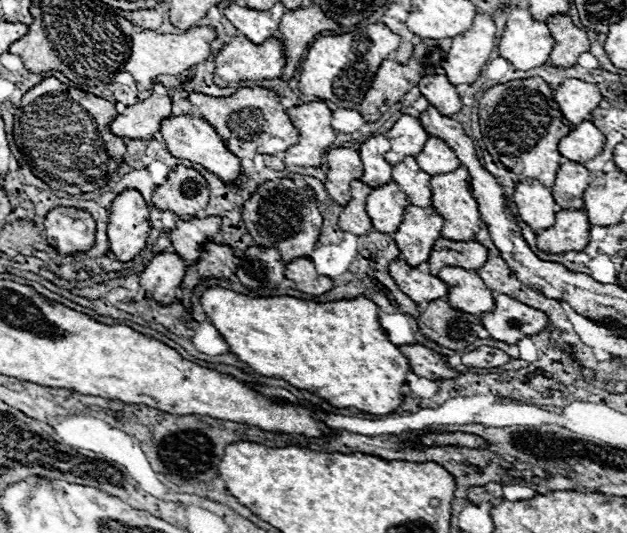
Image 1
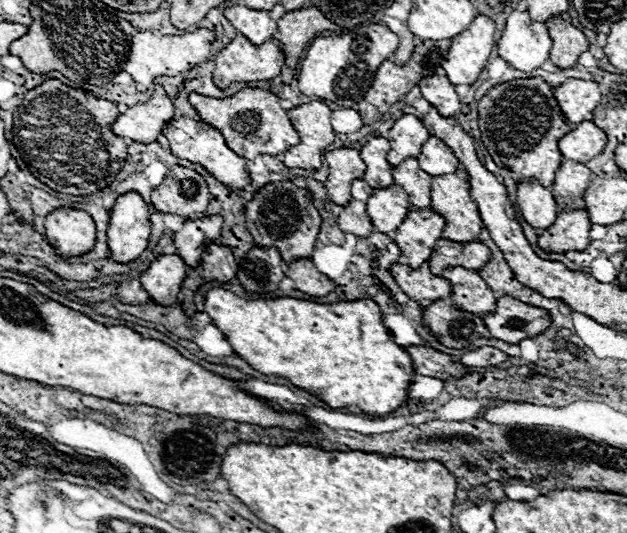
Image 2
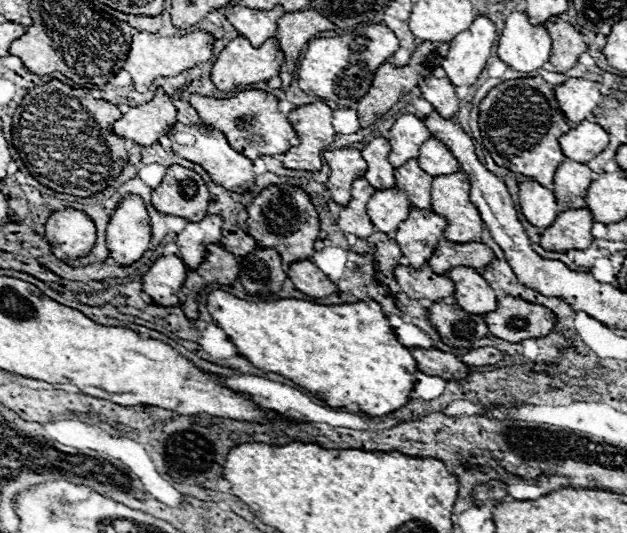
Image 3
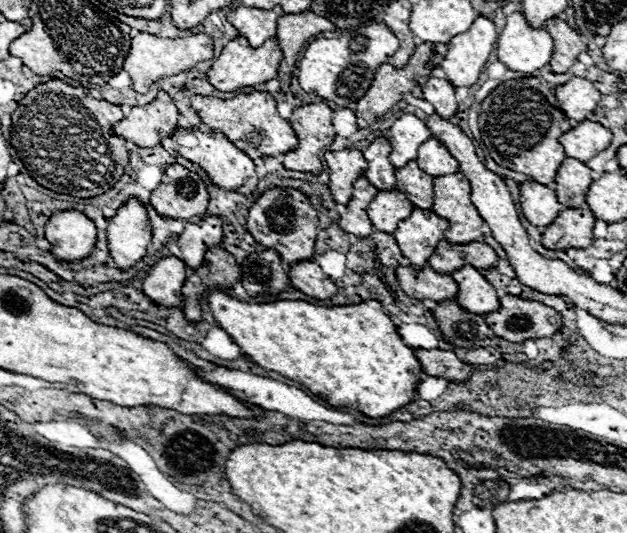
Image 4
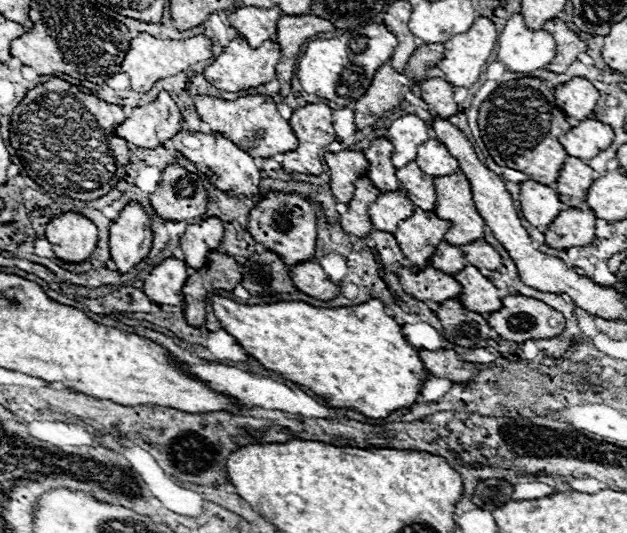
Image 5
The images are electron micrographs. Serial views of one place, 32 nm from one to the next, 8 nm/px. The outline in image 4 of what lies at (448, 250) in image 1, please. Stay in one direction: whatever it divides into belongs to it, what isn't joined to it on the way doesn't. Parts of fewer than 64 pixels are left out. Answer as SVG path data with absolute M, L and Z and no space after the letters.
M442 240L436 246L436 252L428 260L428 266L436 272L450 274L464 264L472 264L474 268L490 268L498 260L496 252L484 242L470 242L470 244L450 244Z

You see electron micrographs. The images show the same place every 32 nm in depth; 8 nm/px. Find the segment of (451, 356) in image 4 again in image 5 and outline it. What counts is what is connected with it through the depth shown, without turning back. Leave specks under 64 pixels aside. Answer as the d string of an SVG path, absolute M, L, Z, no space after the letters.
M418 350L418 356L424 362L424 368L430 372L430 376L436 378L468 382L476 372L476 364L462 362L454 350Z

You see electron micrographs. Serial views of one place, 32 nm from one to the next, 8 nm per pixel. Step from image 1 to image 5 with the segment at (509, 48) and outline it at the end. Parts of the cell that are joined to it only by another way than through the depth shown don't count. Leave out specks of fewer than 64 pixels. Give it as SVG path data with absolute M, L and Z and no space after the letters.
M522 14L508 18L498 36L498 62L512 72L534 72L546 68L556 54L554 38L544 30L530 30Z

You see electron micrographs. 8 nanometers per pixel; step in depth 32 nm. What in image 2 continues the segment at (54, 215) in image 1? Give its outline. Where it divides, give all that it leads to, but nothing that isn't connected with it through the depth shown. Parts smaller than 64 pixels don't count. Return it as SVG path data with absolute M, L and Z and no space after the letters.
M56 208L44 222L46 240L56 248L58 256L70 258L86 254L96 242L96 226L92 216L76 208Z

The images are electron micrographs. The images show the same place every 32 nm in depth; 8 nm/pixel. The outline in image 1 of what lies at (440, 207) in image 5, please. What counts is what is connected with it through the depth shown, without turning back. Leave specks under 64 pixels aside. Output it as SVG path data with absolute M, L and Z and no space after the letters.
M464 166L430 180L432 206L444 218L442 236L450 240L470 240L480 230L478 202L472 196L470 174Z

